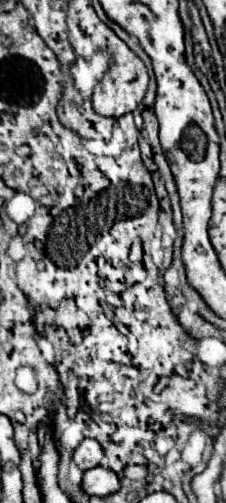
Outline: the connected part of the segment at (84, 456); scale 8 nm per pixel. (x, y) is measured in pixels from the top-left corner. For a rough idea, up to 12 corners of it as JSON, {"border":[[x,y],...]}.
{"border":[[84,439],[72,459],[82,471],[100,465],[104,451],[96,439]]}

